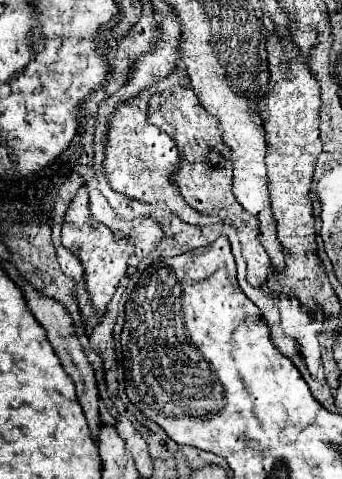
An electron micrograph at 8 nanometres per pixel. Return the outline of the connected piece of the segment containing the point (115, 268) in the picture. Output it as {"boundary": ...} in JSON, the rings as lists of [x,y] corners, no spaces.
{"boundary":[[[86,184],[80,186],[78,194],[70,202],[70,208],[66,210],[66,218],[64,218],[64,226],[62,226],[62,244],[66,244],[66,248],[70,248],[82,260],[82,264],[84,264],[84,280],[88,284],[90,300],[92,300],[94,308],[98,310],[98,314],[102,314],[106,304],[112,300],[120,280],[126,274],[128,256],[134,252],[134,244],[126,236],[110,230],[108,226],[96,222],[90,216]]]}

